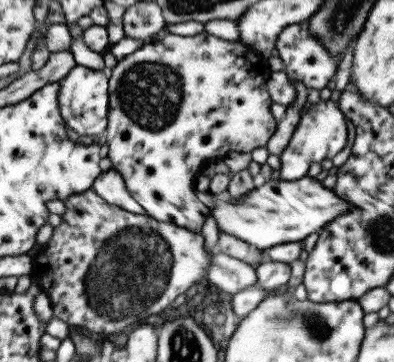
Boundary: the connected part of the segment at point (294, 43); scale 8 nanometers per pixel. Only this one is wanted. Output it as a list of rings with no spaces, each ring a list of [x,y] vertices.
[[[307,22],[293,23],[284,27],[277,36],[274,43],[278,51],[278,57],[282,61],[282,71],[291,81],[301,81],[305,87],[323,89],[327,87],[327,82],[332,79],[337,62],[340,60],[342,53],[331,57],[320,41],[307,31]]]

